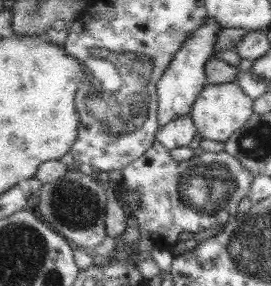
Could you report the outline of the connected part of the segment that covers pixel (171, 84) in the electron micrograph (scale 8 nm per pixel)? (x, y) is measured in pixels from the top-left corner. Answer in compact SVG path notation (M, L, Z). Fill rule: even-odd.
M211 17L207 18L205 26L191 32L191 36L182 44L182 47L174 54L169 66L164 70L157 81L156 93L158 94L158 123L162 127L171 120L189 115L192 104L206 85L205 63L214 54L214 46L217 32L222 28Z

